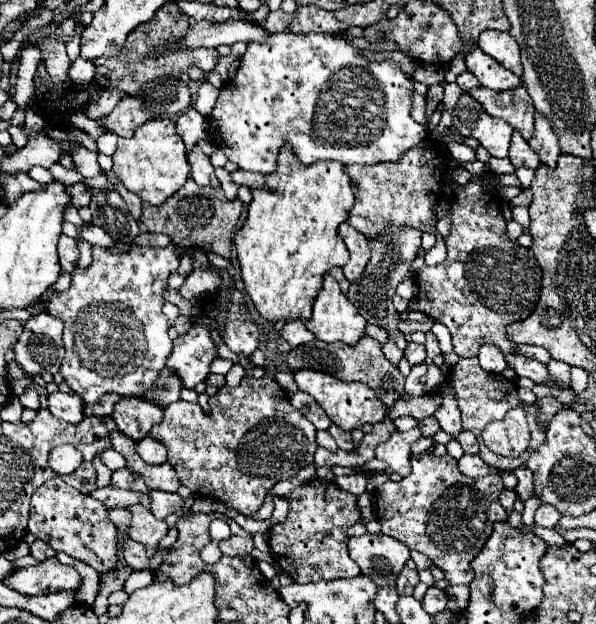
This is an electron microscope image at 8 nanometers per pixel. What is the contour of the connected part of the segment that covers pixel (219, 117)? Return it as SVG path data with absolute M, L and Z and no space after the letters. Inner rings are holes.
M277 33L277 35L269 35L269 39L265 41L265 43L247 43L247 51L245 51L245 55L241 57L241 63L239 63L239 67L237 67L237 73L235 73L235 77L233 79L229 79L223 87L221 87L221 91L219 91L219 97L217 97L217 103L215 103L215 107L213 107L213 111L211 111L211 115L207 117L207 123L209 123L209 137L211 137L211 141L225 153L225 157L229 159L229 161L233 161L233 163L237 163L239 165L239 169L245 169L245 171L257 171L257 173L263 173L263 175L269 175L273 169L275 169L275 165L277 165L277 155L279 155L279 149L285 145L285 143L291 143L293 147L293 153L299 157L299 161L301 163L305 163L305 165L313 165L313 163L317 163L317 161L339 161L341 165L345 165L345 167L349 167L349 165L353 165L353 163L359 163L359 165L373 165L373 163L385 163L385 161L395 161L395 159L401 159L401 155L405 153L405 151L409 151L411 147L415 147L417 143L421 143L421 141L425 141L427 137L429 137L429 133L427 133L427 129L423 127L423 125L419 125L419 123L415 123L413 119L411 119L411 95L413 95L413 83L411 83L411 77L407 75L407 73L403 73L401 71L401 67L395 63L395 61L391 61L391 59L385 59L385 61L369 61L369 59L365 59L363 57L363 53L361 53L361 49L357 49L353 43L349 43L349 41L345 41L341 35L333 35L333 33ZM331 89L331 99L329 99L329 91ZM327 103L329 103L329 107L331 107L331 127L327 125L327 121L325 121L325 117L321 115L321 125L319 123L315 123L313 125L313 121L311 121L311 117L307 117L305 113L309 113L309 111L321 111L323 107L327 107ZM309 137L311 137L311 141L319 141L319 143L315 143L317 147L307 147L307 145L311 145L311 141L309 141ZM301 141L309 141L309 143L301 143Z

